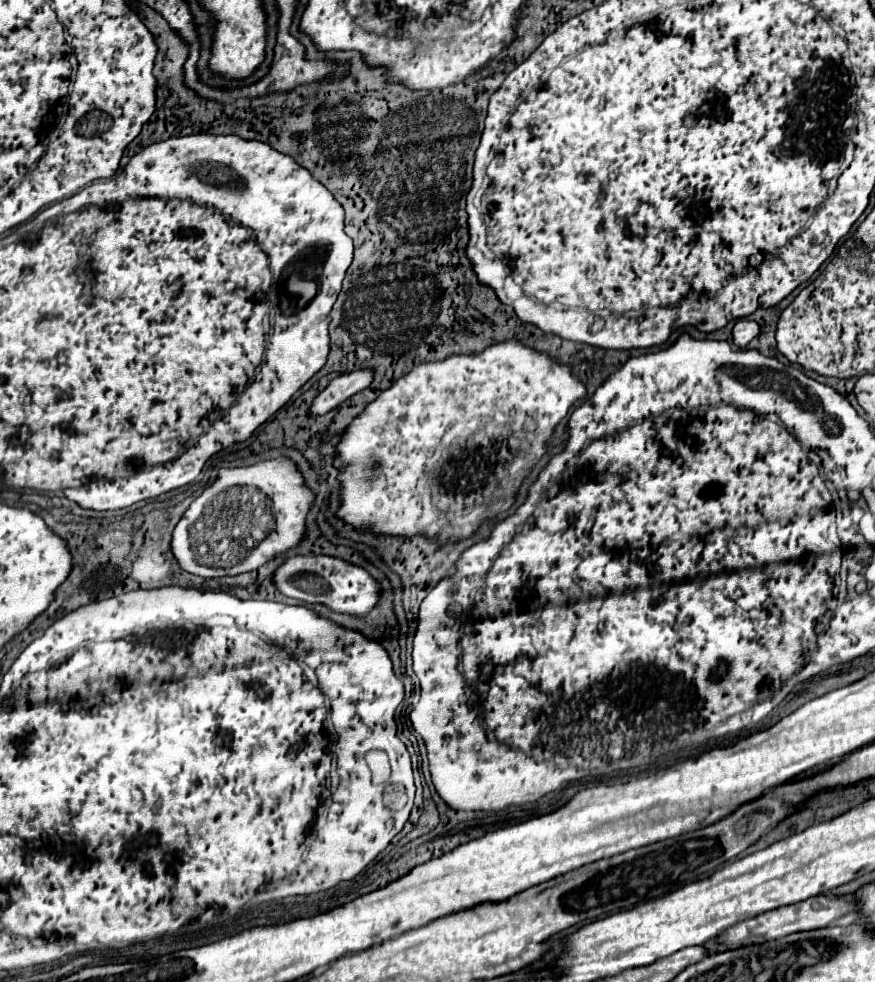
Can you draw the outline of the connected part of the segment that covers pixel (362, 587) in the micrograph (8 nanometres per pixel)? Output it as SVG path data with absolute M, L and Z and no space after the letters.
M327 555L291 557L285 565L281 565L275 571L273 583L283 595L291 599L299 599L309 605L325 605L335 613L347 613L355 617L369 615L383 597L383 587L371 573L367 573L359 565L347 563L343 559L327 557Z

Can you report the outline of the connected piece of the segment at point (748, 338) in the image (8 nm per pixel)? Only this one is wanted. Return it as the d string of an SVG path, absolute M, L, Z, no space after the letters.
M739 319L733 327L733 343L737 347L747 347L759 335L759 325L751 319Z

